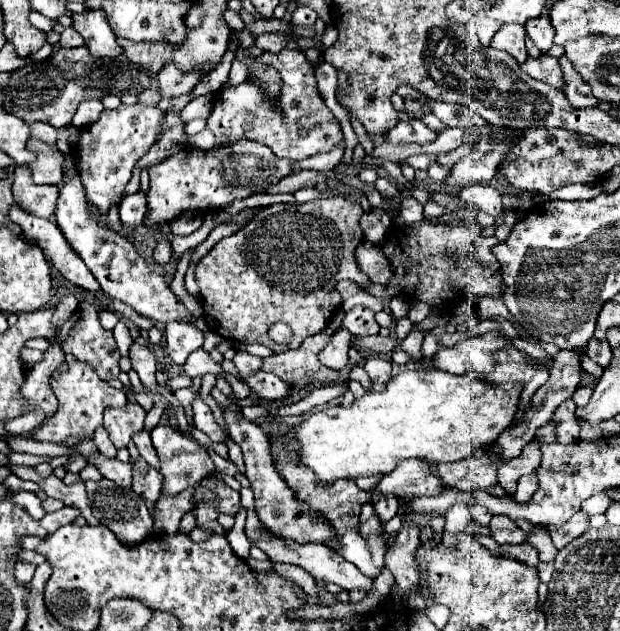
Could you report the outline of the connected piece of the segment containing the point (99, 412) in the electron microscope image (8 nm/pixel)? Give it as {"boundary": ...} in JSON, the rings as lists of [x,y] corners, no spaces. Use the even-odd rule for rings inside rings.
{"boundary":[[[75,362],[63,376],[51,378],[51,388],[59,400],[59,410],[51,418],[47,418],[43,426],[35,432],[35,440],[43,442],[47,440],[63,444],[69,438],[91,440],[95,428],[103,424],[103,412],[107,408],[123,408],[127,404],[127,396],[123,390],[117,390],[107,382],[99,380],[97,374],[83,362]]]}

